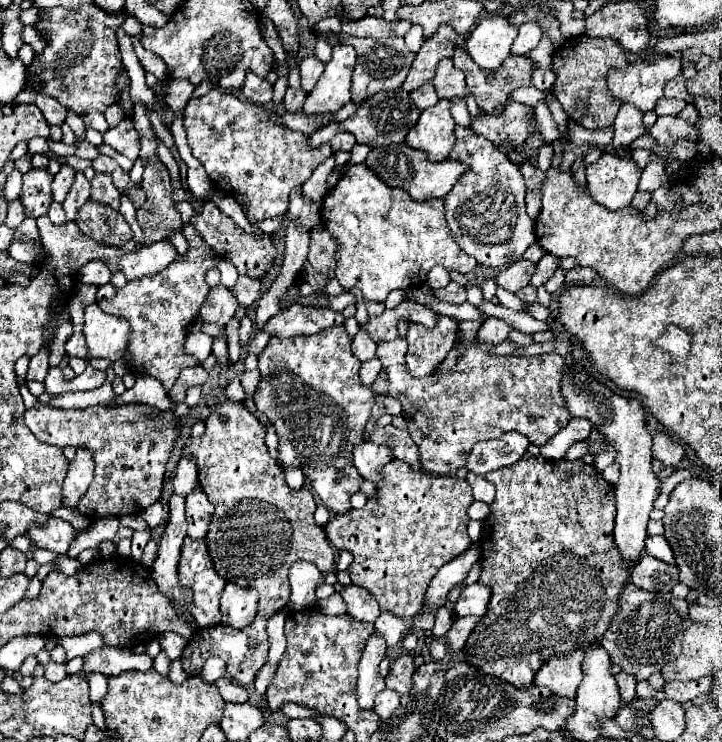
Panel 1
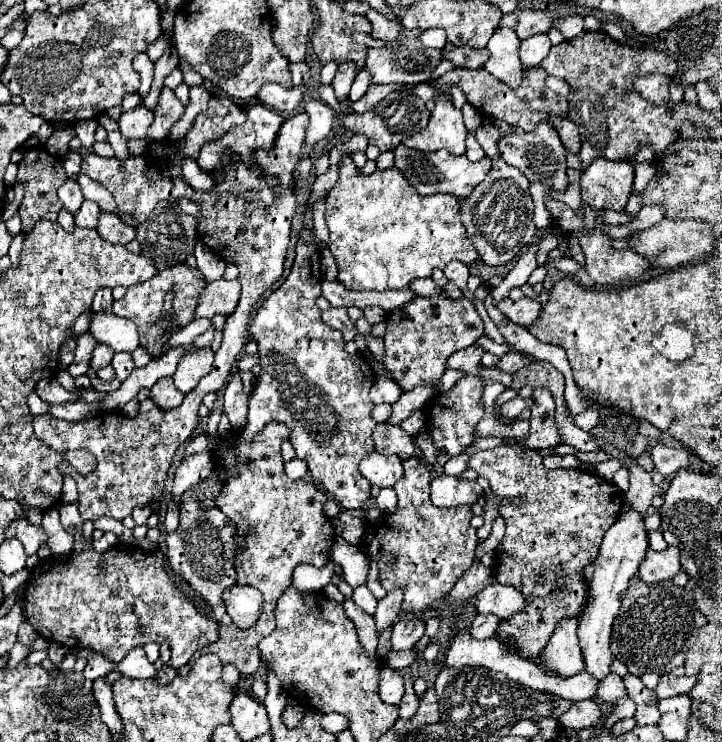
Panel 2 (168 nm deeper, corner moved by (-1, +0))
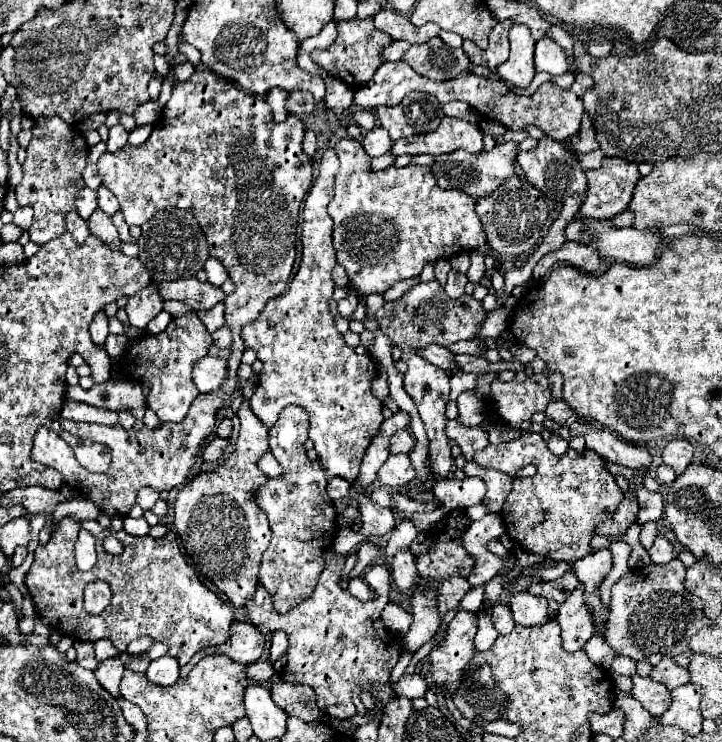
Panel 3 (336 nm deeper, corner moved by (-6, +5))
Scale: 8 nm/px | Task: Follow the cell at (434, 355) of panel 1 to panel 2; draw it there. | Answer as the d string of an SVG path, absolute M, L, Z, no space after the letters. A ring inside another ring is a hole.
M441 295L415 297L407 305L393 309L387 317L383 365L401 391L411 391L419 385L437 383L445 373L447 357L459 349L467 349L467 345L473 345L481 335L483 319L467 297L457 301Z

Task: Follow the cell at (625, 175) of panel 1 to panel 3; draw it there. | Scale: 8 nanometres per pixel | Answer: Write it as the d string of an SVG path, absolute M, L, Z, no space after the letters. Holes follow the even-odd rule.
M604 158L598 170L588 170L586 200L580 218L614 218L630 204L632 190L640 178L638 164L620 158Z

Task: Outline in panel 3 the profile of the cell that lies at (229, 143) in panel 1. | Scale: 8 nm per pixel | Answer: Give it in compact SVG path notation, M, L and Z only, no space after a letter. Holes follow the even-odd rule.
M274 88L268 92L268 104L272 106L274 122L284 122L286 120L286 108L284 108L284 90Z

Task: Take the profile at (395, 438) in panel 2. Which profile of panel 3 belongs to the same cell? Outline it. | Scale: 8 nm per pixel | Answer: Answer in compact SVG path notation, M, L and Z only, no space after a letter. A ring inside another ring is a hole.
M398 430L390 440L390 454L408 454L414 448L416 440L410 434L410 430Z

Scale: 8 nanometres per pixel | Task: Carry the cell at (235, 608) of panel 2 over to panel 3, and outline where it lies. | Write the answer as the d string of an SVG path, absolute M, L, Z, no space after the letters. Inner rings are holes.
M332 548L324 558L326 568L318 578L312 596L304 598L288 614L280 616L272 608L268 592L260 586L254 592L254 598L246 602L246 612L254 626L270 632L284 630L288 634L290 648L286 666L282 668L282 680L292 684L310 684L316 692L318 708L342 720L360 714L352 702L354 692L360 688L376 696L382 706L394 698L390 688L390 672L402 654L402 642L398 636L394 638L390 632L386 632L380 620L380 612L386 602L362 602L338 586L346 558L338 556Z

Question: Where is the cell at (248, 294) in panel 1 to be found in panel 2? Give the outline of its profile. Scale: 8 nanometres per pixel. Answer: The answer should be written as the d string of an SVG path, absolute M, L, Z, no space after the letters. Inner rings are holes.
M217 279L213 283L207 283L203 293L197 297L197 307L195 307L195 319L207 317L211 319L213 315L229 315L233 313L237 301L239 301L241 285L237 279L227 281L227 279Z

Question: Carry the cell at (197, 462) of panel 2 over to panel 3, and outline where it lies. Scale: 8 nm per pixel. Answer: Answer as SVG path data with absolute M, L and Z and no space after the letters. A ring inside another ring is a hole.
M218 436L212 438L208 444L202 446L202 462L212 462L212 460L220 458L224 446L226 446L226 440L224 438L218 438Z

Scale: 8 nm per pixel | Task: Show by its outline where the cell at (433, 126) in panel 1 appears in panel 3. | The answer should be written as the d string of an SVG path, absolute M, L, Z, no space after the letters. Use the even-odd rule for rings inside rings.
M444 116L440 126L430 134L418 134L412 138L400 138L392 144L390 154L448 154L464 148L472 154L482 150L482 130L462 118Z

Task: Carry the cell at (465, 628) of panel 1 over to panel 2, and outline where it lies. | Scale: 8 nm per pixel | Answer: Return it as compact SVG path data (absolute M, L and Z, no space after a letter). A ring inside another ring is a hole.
M477 615L475 621L473 621L473 625L471 625L471 635L475 639L495 637L499 623L501 623L501 619L495 617L495 615Z

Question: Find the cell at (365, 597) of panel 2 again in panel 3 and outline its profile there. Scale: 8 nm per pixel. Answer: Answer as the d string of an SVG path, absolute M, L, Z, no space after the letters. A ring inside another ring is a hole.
M402 520L400 524L396 524L394 530L392 530L392 534L390 534L390 540L382 548L382 554L386 558L386 564L392 566L392 560L396 556L396 552L410 550L410 546L416 540L416 536L418 536L418 528L410 520Z

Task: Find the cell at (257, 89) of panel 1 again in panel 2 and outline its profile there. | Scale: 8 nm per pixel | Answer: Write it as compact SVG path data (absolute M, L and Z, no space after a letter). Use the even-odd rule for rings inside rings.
M267 83L261 87L257 99L275 111L299 111L303 97L305 97L305 91L307 89L303 85L287 91L279 83Z

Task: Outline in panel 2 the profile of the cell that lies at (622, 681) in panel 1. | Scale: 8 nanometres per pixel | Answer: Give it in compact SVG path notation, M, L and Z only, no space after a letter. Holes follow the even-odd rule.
M627 673L623 677L627 695L635 701L637 711L635 711L635 721L637 725L655 725L659 721L659 709L657 709L657 695L655 691L647 689L639 677Z

